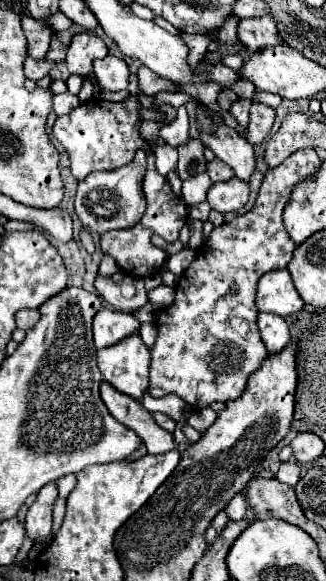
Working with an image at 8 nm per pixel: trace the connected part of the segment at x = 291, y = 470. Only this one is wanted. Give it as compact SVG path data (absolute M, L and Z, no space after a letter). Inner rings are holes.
M294 460L282 462L280 464L280 470L278 470L278 474L276 474L276 480L284 482L284 484L288 484L288 486L296 486L298 480L300 480L300 472L302 472L302 468L300 468L298 462L294 462Z

